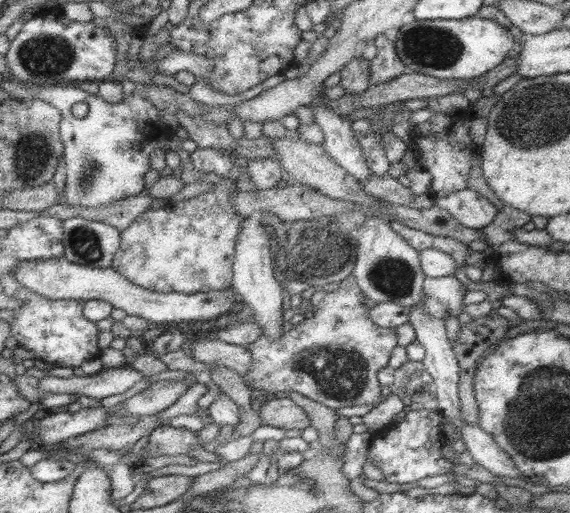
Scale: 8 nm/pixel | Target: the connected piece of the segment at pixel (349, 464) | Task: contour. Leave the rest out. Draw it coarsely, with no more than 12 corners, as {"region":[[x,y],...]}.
{"region":[[374,433],[348,436],[341,470],[349,481],[363,478]]}

